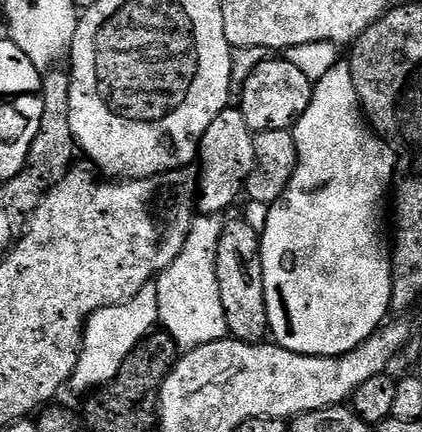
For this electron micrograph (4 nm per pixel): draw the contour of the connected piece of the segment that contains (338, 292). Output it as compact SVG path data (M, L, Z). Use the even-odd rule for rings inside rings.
M341 60L319 82L314 83L311 91L309 108L293 127L299 163L285 188L285 192L277 201L270 203L267 223L261 226L261 241L263 244L263 275L265 276L265 308L267 309L267 324L274 345L285 348L289 352L308 354L309 356L325 356L340 358L357 348L384 325L391 310L391 252L388 243L383 243L383 230L379 227L379 213L383 210L383 197L388 197L395 180L395 153L390 146L371 129L365 121L365 115L359 104L357 88L353 84L350 65Z

